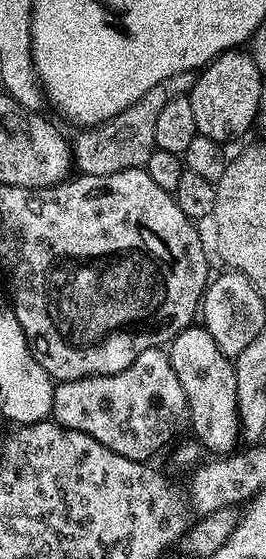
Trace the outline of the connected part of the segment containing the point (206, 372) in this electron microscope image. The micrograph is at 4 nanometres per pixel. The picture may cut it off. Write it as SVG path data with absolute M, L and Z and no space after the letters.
M194 323L189 325L179 335L175 335L168 342L167 352L171 359L171 367L175 367L175 375L179 375L179 383L183 387L183 395L189 400L189 425L191 433L206 450L213 455L229 455L238 448L241 435L241 420L237 410L237 371L234 362L211 339L204 324Z

